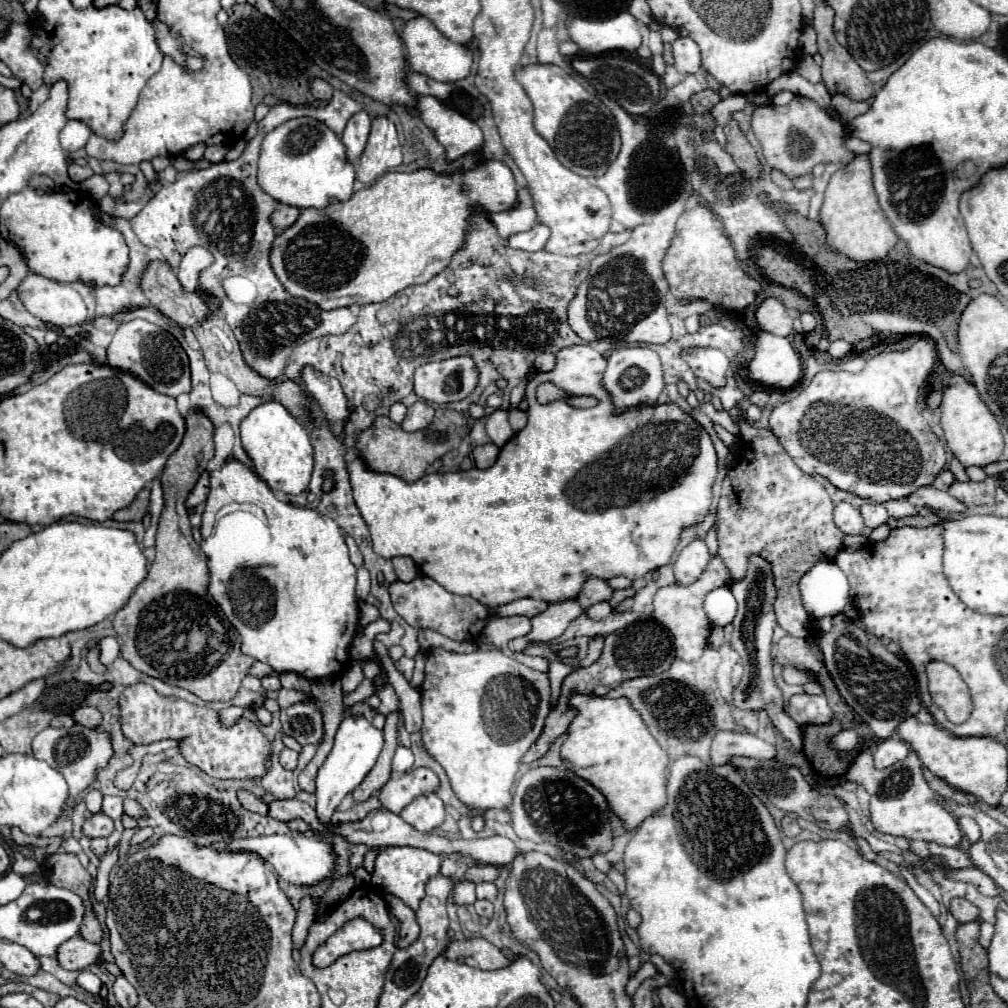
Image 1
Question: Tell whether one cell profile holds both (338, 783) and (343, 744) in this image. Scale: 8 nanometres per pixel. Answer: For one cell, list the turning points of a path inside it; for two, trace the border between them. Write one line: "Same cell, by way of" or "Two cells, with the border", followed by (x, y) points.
Same cell, by way of (343, 762)

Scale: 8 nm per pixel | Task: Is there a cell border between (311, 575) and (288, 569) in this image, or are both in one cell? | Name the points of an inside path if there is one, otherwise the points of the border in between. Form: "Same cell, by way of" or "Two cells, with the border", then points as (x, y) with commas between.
Same cell, by way of (300, 575)

